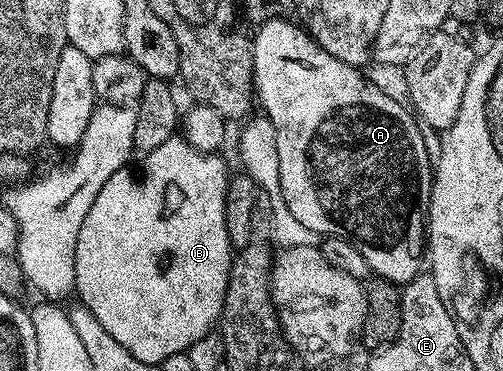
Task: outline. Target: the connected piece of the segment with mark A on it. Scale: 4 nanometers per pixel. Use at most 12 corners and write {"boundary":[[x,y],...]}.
{"boundary":[[297,21],[252,34],[288,212],[424,266],[420,122]]}

